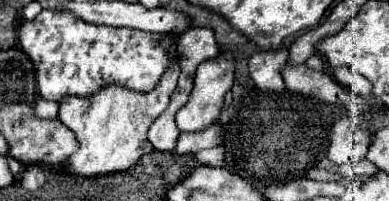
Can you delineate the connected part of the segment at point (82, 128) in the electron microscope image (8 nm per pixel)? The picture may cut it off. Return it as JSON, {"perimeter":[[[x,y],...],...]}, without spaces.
{"perimeter":[[[175,32],[163,34],[161,38],[169,66],[161,76],[157,88],[149,92],[129,92],[129,88],[121,88],[121,84],[109,84],[109,88],[101,88],[101,92],[97,92],[97,96],[89,96],[89,100],[81,100],[81,96],[65,96],[65,100],[61,100],[59,120],[75,132],[81,144],[81,148],[67,162],[69,172],[79,176],[121,172],[139,162],[141,156],[155,152],[153,144],[147,140],[147,128],[163,112],[163,106],[169,104],[169,96],[177,86],[181,72],[177,58],[177,40],[179,34]]]}

